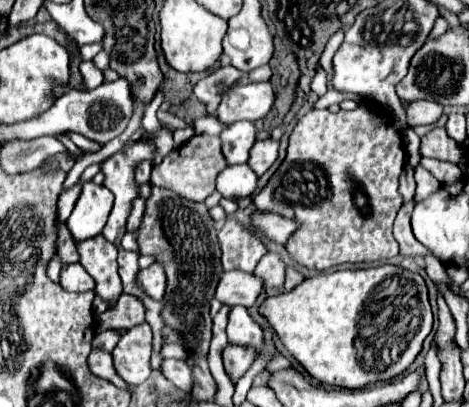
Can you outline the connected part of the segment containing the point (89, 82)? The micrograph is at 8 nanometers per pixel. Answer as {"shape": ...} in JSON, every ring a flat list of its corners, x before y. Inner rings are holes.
{"shape":[[82,61,80,63,80,75,82,75,82,83,86,89,94,89,98,85,102,85,104,77,102,77,102,71,94,67,92,61]]}

